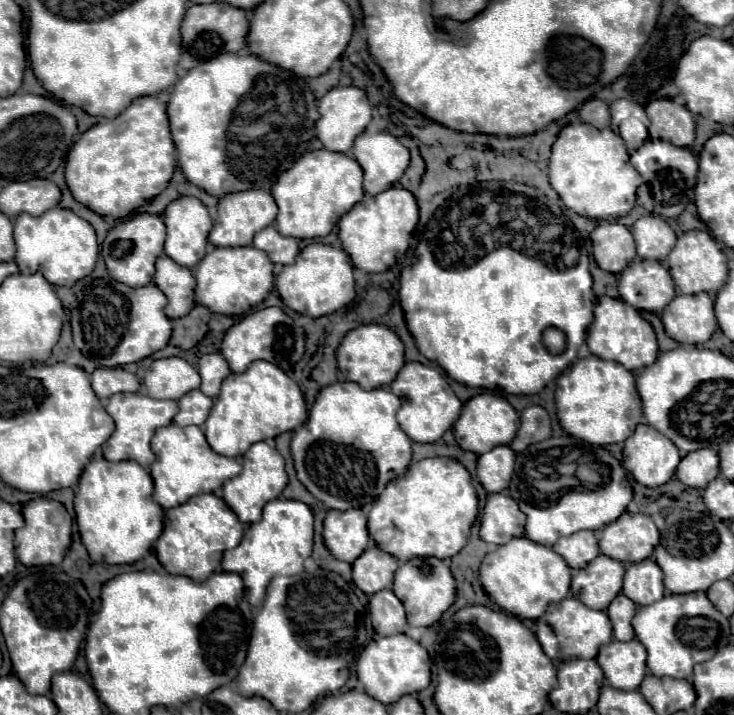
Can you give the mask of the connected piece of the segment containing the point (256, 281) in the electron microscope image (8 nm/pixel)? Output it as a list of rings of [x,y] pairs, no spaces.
[[[253,246],[215,248],[197,264],[195,278],[195,302],[207,306],[211,312],[225,316],[241,316],[255,304],[263,302],[263,298],[271,292],[275,280],[271,260],[267,254],[263,254],[263,250],[255,250]]]

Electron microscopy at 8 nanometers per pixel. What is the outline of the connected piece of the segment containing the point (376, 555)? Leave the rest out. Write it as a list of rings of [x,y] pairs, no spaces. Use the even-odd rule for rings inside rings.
[[[371,544],[353,562],[353,582],[365,594],[375,594],[379,590],[393,586],[393,576],[397,568],[399,568],[397,558]]]

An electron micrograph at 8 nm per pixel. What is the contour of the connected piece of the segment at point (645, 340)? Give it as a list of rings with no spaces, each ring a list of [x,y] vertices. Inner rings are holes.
[[[609,296],[597,298],[595,320],[587,328],[587,346],[589,346],[591,354],[605,358],[605,360],[619,362],[627,370],[651,366],[659,354],[657,338],[655,338],[651,324],[647,320],[643,320],[633,306],[627,306],[623,300],[609,298]]]

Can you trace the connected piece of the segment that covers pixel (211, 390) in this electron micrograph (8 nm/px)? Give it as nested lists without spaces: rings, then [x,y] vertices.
[[[219,352],[201,356],[197,370],[203,380],[199,390],[203,390],[203,394],[207,394],[209,398],[215,398],[219,394],[219,386],[221,386],[223,378],[231,372],[227,366],[227,360]]]

